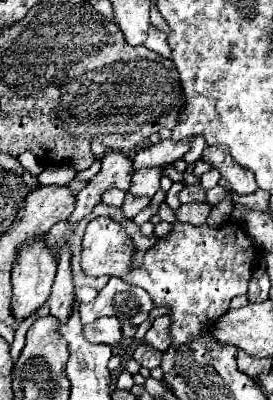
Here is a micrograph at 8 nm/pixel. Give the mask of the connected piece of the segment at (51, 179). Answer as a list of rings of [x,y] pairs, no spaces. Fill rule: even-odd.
[[[62,164],[58,167],[45,168],[39,174],[38,181],[41,185],[68,185],[75,178],[76,173],[74,168]]]

